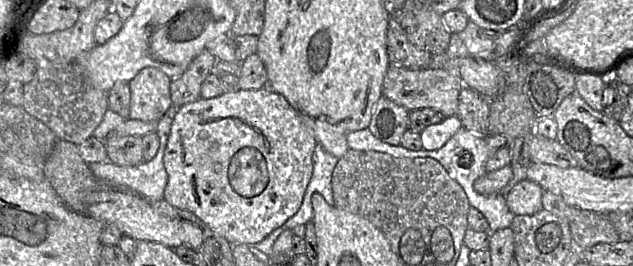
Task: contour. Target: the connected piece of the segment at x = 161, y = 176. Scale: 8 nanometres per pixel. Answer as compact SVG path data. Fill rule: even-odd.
M171 107L157 122L157 129L155 132L159 138L160 146L156 155L151 160L137 166L119 166L108 160L104 162L90 163L89 168L99 182L99 186L100 184L105 184L108 187L102 188L130 191L144 197L150 202L158 202L162 200L168 180L167 172L163 163L163 157L175 111L176 108Z

